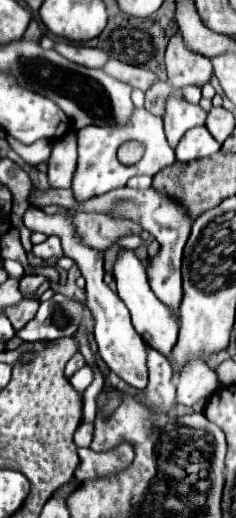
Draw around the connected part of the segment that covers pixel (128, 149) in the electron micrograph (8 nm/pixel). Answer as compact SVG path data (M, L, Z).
M129 141L119 147L119 161L125 165L137 163L141 159L141 155L143 155L143 143L139 143L139 141Z

